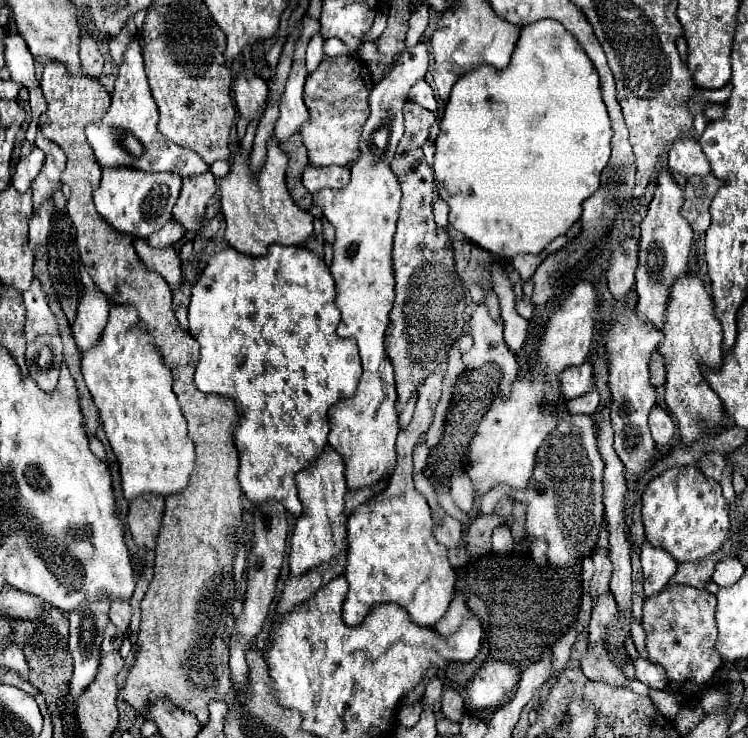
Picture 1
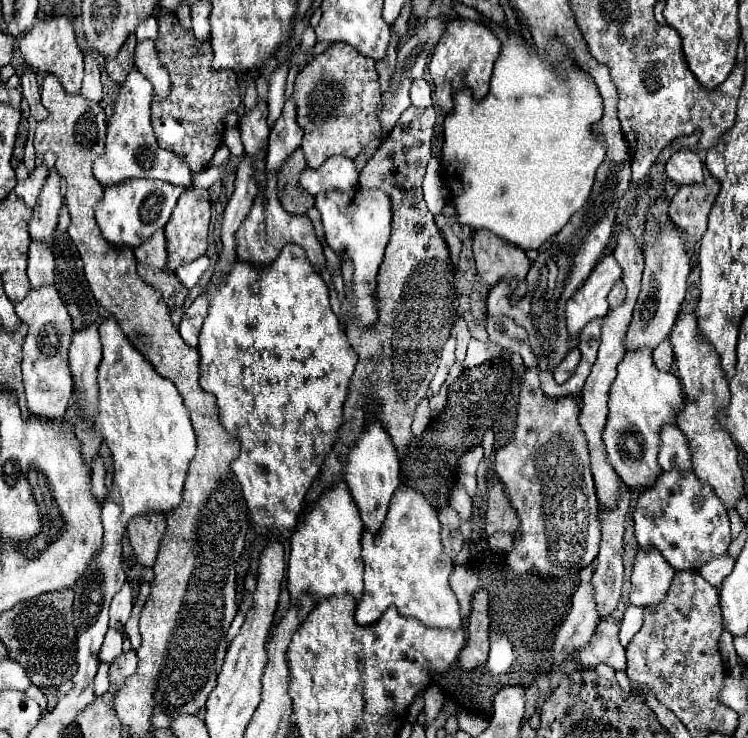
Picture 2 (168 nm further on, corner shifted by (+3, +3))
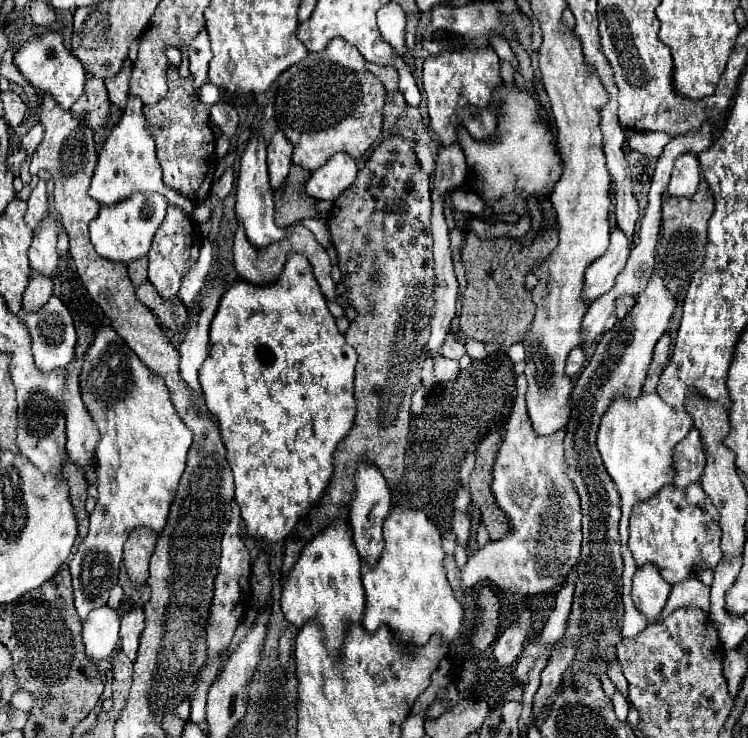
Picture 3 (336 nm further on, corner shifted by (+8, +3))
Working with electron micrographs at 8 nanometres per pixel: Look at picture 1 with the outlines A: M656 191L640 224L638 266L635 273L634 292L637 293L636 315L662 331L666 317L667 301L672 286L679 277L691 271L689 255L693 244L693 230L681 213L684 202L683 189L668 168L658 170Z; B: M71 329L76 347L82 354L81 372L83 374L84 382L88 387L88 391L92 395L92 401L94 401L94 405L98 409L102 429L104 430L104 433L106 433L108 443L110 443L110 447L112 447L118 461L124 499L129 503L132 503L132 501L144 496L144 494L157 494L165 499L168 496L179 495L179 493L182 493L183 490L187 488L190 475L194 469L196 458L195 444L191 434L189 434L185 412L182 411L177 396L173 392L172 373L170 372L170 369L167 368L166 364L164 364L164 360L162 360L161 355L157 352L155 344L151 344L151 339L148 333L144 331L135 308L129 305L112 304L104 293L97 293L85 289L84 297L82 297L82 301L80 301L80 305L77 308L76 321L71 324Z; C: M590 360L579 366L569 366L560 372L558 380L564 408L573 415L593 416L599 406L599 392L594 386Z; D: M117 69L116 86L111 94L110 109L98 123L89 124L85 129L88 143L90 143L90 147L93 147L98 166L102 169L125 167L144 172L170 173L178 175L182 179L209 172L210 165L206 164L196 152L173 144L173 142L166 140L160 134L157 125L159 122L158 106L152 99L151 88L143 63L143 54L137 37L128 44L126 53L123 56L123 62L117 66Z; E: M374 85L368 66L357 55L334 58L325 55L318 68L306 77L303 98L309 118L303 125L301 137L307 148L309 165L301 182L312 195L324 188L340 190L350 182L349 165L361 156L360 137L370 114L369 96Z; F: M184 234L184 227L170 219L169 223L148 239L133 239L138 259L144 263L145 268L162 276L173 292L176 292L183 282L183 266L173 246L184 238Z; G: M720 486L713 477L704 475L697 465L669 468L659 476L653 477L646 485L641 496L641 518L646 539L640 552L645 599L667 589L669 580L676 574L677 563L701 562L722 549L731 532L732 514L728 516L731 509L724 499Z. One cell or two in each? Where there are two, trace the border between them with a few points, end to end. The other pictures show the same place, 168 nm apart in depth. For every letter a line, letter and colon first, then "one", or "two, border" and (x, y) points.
A: one
B: two, border (112, 304), (109, 308), (101, 337), (82, 354)
C: two, border (594, 386), (588, 391), (564, 402)
D: one
E: two, border (309, 165), (329, 165), (348, 165)
F: two, border (147, 239), (147, 242), (153, 247), (172, 248)
G: two, border (644, 540), (663, 549), (677, 562)

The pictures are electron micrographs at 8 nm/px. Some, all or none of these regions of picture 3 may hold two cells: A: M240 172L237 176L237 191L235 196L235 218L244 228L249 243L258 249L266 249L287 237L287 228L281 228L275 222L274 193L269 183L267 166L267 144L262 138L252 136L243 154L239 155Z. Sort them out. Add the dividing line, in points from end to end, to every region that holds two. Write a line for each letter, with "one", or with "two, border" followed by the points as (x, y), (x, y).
A: one

